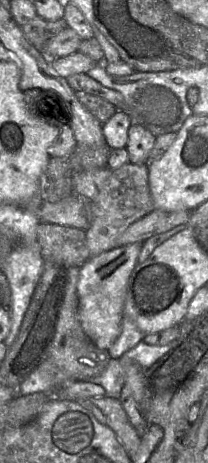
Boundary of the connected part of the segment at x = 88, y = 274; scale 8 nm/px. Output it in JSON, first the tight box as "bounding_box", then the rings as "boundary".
{"bounding_box":[77,242,142,350],"boundary":[[[142,242],[117,246],[89,258],[79,269],[77,282],[78,316],[90,341],[100,349],[109,350],[121,334],[127,284],[138,264]]]}

